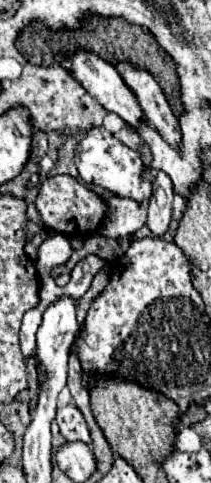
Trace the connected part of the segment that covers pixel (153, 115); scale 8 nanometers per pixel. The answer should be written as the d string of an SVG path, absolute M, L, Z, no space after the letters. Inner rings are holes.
M117 64L117 70L125 84L135 92L149 126L153 126L169 146L181 150L179 120L153 76L149 76L149 72L133 68L131 64Z

